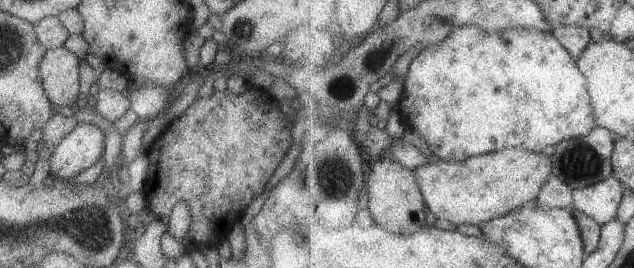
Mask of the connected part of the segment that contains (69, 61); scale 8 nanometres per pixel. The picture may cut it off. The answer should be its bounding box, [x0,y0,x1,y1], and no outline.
[37,47,79,108]

